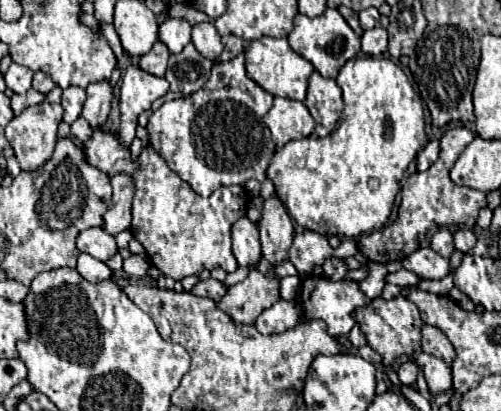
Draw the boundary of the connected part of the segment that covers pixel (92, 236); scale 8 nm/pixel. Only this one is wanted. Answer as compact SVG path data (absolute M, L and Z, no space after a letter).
M91 227L77 235L77 249L99 261L107 261L117 253L117 243L103 227Z

